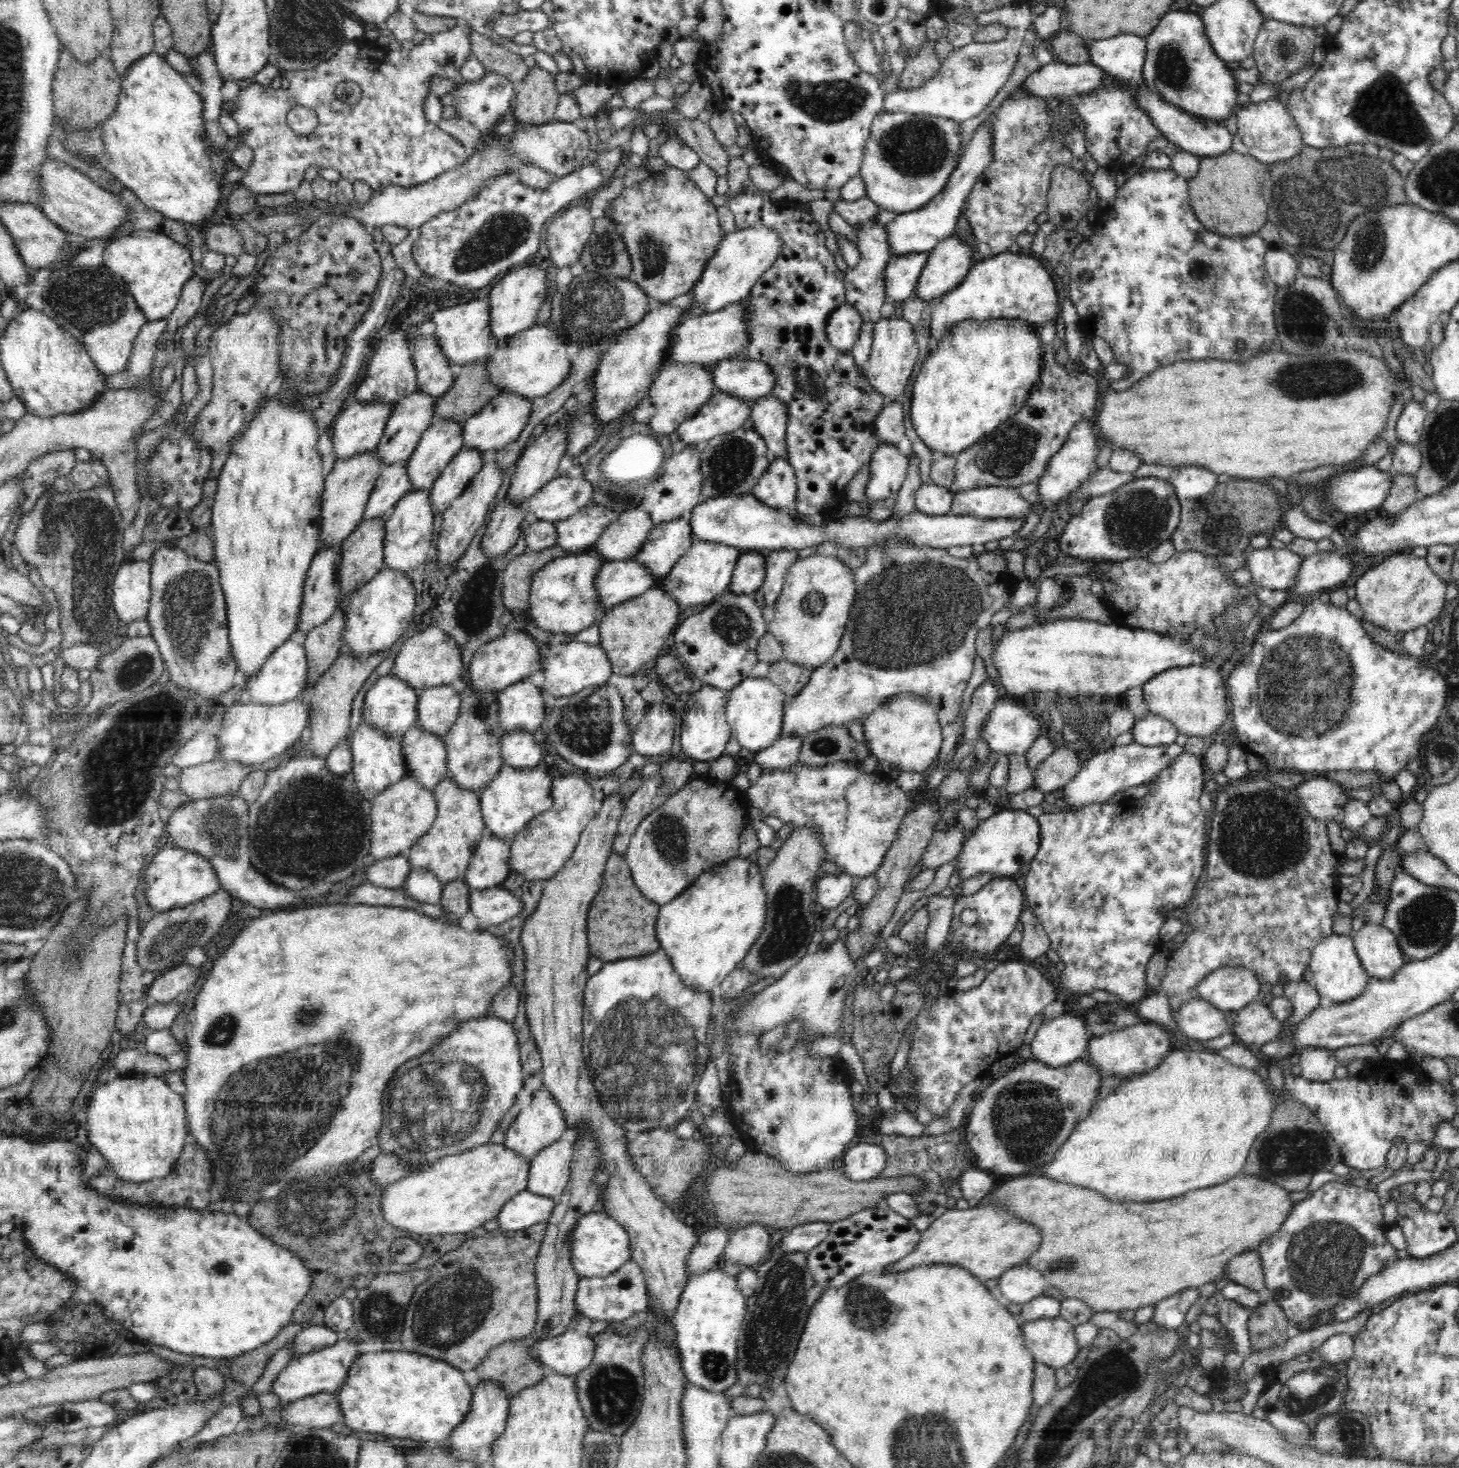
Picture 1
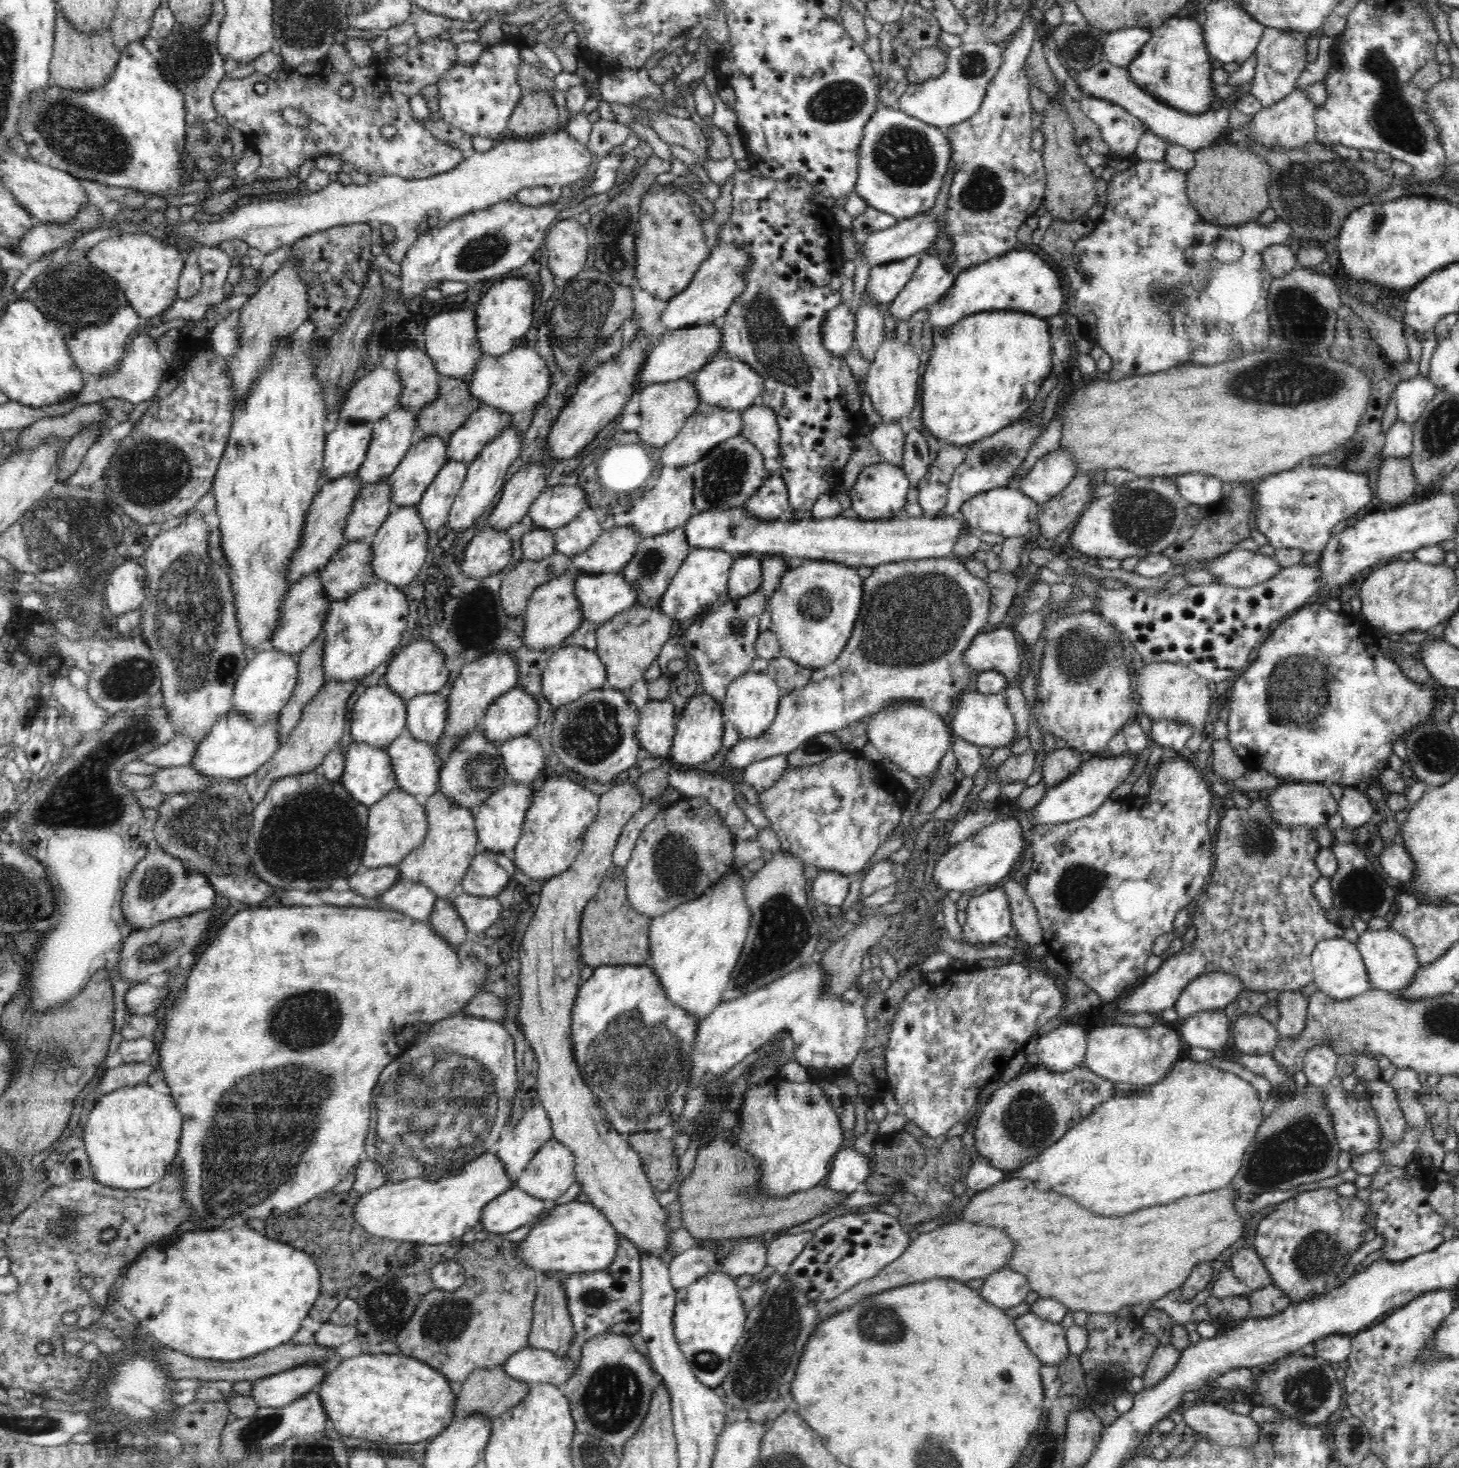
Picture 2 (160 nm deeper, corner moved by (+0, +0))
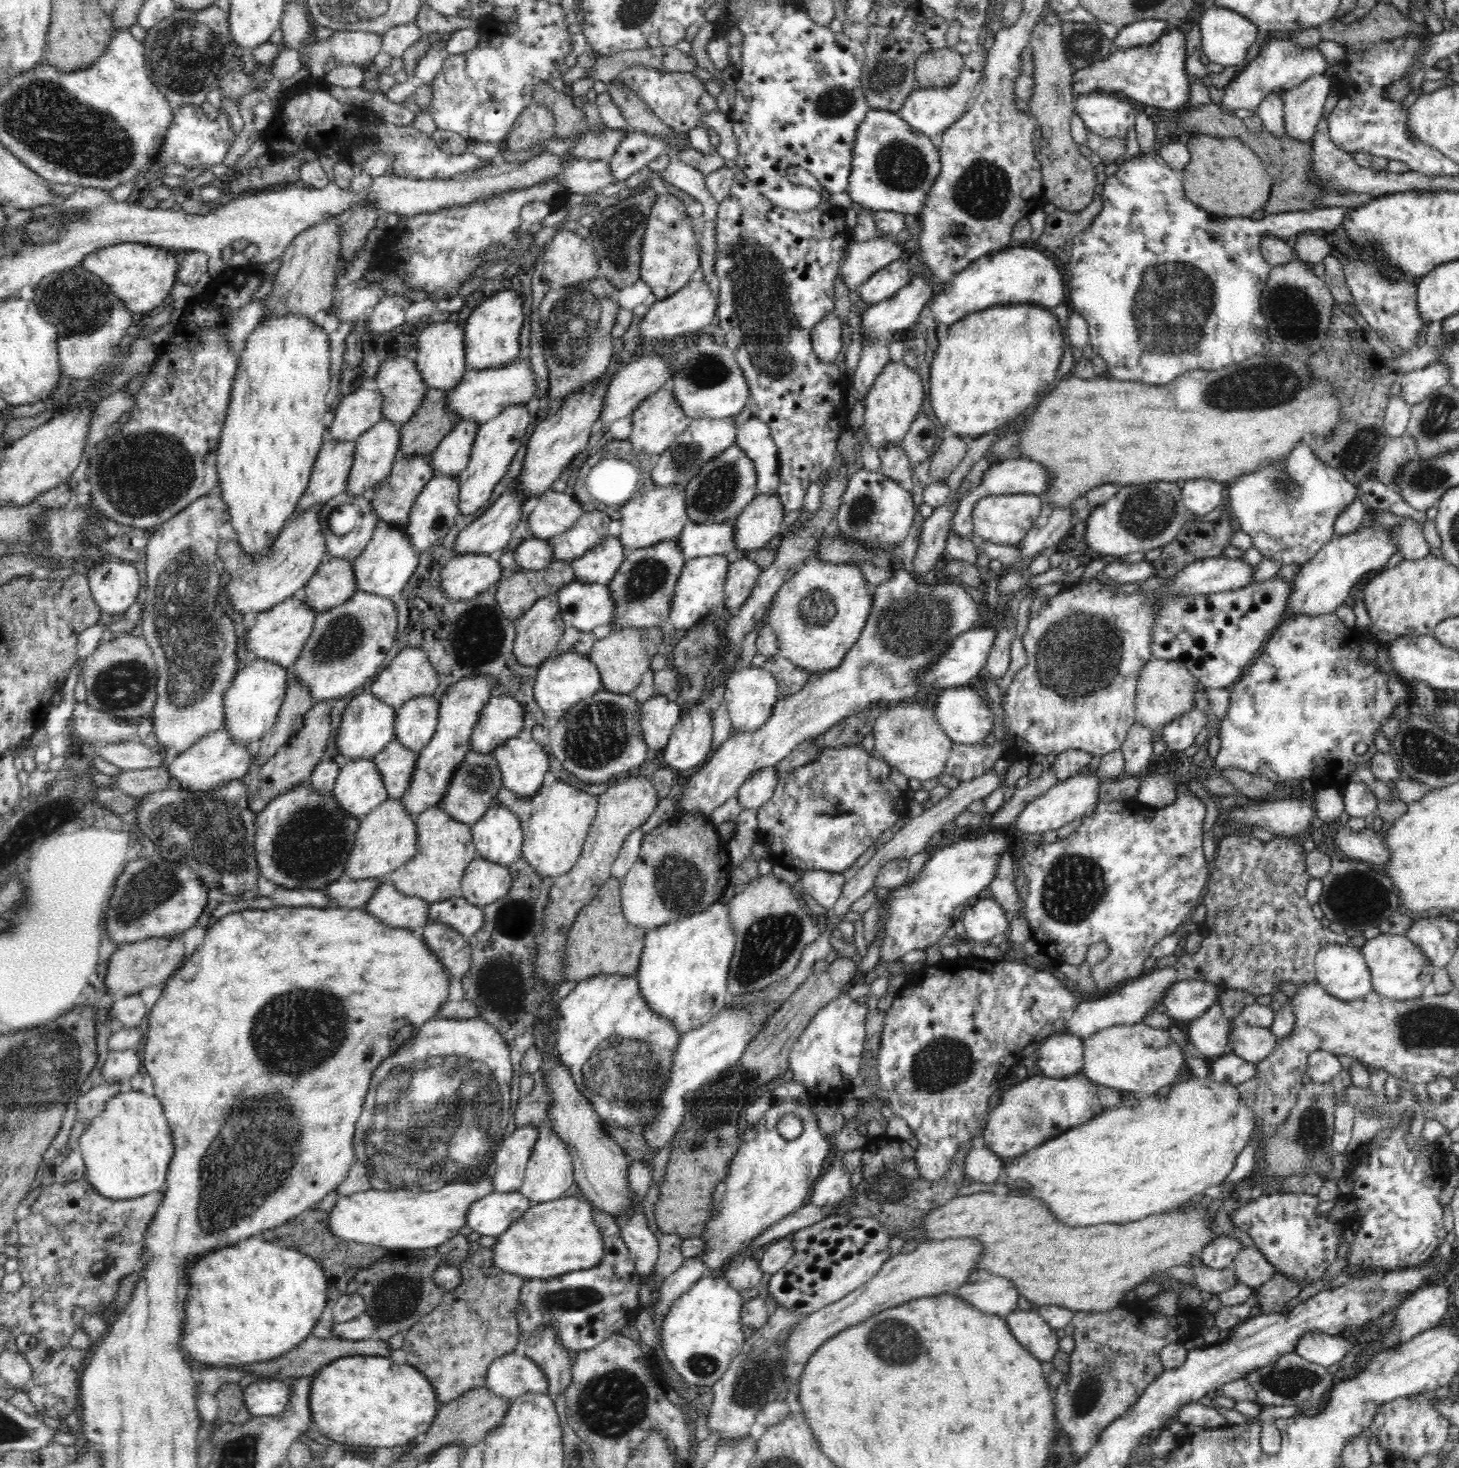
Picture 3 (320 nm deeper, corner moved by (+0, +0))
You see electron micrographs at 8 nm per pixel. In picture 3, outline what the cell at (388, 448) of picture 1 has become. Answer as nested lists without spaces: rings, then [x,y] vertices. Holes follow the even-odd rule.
[[[382,418],[370,430],[357,438],[354,462],[352,462],[352,470],[347,481],[350,494],[360,496],[366,488],[376,489],[390,475],[400,442],[398,429],[398,424]]]

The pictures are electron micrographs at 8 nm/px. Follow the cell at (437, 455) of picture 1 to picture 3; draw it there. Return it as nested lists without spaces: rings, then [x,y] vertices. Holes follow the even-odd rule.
[[[424,454],[396,458],[390,475],[375,489],[375,495],[371,500],[373,511],[378,515],[380,522],[405,528],[414,501],[426,483],[435,477],[430,462],[430,456]]]

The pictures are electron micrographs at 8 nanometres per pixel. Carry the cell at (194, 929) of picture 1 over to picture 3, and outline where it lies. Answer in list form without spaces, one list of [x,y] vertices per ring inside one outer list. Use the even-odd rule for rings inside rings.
[[[184,932],[168,939],[152,938],[118,947],[109,959],[104,978],[106,994],[113,998],[122,998],[140,993],[144,988],[156,986],[158,982],[167,979],[185,958],[183,934]]]

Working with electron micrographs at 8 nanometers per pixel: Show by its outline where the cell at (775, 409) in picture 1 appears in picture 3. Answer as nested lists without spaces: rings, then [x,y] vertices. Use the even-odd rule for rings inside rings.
[[[754,416],[740,424],[735,444],[741,448],[754,463],[757,477],[757,495],[777,494],[778,449],[770,427]]]

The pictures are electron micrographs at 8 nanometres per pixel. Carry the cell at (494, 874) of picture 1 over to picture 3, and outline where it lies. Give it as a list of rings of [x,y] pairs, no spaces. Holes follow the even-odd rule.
[[[474,858],[461,882],[463,897],[474,906],[486,906],[508,894],[512,875],[508,867]]]

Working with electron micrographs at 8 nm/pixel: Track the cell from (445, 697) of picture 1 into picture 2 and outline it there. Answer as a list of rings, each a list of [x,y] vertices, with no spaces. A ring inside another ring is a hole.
[[[439,692],[422,693],[406,701],[405,728],[412,738],[436,744],[448,714],[448,699]]]

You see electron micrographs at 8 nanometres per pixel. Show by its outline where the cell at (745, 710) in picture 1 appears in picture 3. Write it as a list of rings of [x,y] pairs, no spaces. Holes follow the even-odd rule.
[[[750,667],[734,670],[725,682],[724,698],[731,718],[731,726],[737,732],[754,732],[772,716],[780,698],[778,681],[763,667]]]

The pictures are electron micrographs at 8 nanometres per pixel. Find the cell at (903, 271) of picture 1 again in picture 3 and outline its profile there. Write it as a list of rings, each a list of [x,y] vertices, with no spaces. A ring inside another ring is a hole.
[[[898,259],[889,262],[859,286],[859,296],[865,303],[875,305],[894,296],[910,280],[910,266]]]

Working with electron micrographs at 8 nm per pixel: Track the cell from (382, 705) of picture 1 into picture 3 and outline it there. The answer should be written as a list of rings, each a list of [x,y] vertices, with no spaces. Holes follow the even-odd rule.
[[[369,691],[356,695],[348,703],[345,711],[339,716],[339,728],[336,729],[336,752],[346,760],[373,758],[392,739],[394,739],[394,723],[397,708],[382,702]]]

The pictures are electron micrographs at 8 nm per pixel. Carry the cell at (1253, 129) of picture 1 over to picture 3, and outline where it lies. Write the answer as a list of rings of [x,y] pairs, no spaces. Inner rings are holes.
[[[1319,74],[1285,92],[1282,99],[1286,137],[1299,141],[1312,140],[1322,118],[1330,88],[1332,88],[1330,76]]]

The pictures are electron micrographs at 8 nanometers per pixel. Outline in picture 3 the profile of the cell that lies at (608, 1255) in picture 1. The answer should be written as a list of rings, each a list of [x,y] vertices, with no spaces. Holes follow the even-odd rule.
[[[571,1193],[566,1197],[562,1197],[553,1201],[548,1201],[545,1203],[533,1203],[532,1206],[526,1212],[524,1212],[522,1216],[518,1217],[518,1220],[512,1222],[512,1224],[510,1224],[510,1226],[502,1234],[497,1236],[497,1241],[491,1246],[492,1264],[496,1268],[499,1268],[499,1270],[503,1270],[504,1272],[508,1272],[510,1274],[525,1276],[528,1279],[555,1277],[572,1271],[592,1268],[601,1261],[602,1255],[604,1254],[604,1243],[598,1227],[594,1224],[591,1206],[592,1204],[586,1200],[585,1197],[576,1198],[572,1196]]]

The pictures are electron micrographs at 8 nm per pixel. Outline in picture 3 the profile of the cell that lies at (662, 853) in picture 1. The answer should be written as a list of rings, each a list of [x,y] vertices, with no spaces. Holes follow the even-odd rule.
[[[688,813],[684,814],[684,818],[671,819],[666,821],[661,826],[654,828],[649,834],[644,836],[639,852],[638,860],[636,864],[632,866],[632,869],[626,874],[626,877],[621,882],[621,905],[623,915],[625,919],[632,925],[640,928],[645,928],[648,932],[658,928],[658,926],[664,926],[664,924],[670,924],[670,922],[676,922],[678,918],[686,918],[686,916],[692,916],[692,914],[698,914],[698,912],[704,912],[708,906],[712,906],[714,902],[721,900],[721,896],[725,889],[730,885],[729,875],[733,870],[728,854],[728,844],[720,839],[717,833],[716,827],[712,824],[711,820],[706,817],[690,817]]]

